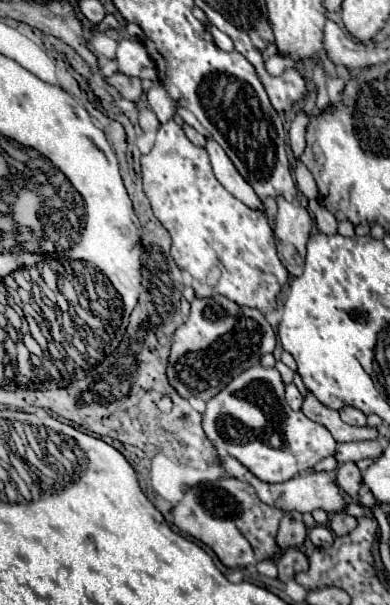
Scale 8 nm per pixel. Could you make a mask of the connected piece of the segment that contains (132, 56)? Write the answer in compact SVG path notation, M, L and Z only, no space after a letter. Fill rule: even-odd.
M123 39L117 49L117 63L119 71L129 77L141 77L157 81L157 65L147 53L145 45L135 39Z

